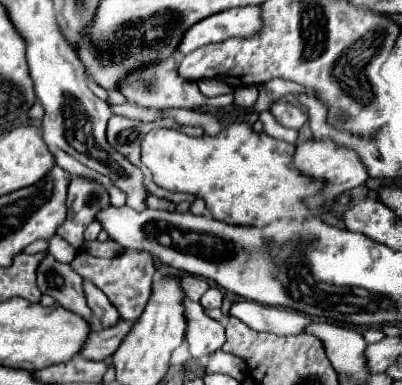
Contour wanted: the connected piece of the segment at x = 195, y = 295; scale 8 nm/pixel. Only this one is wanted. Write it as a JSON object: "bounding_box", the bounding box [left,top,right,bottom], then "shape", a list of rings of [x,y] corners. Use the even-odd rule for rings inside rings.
{"bounding_box":[181,273,209,301],"shape":[[[185,273],[181,277],[181,281],[183,281],[181,287],[185,289],[185,293],[191,301],[199,301],[203,297],[203,293],[209,289],[209,283],[203,277],[197,277],[197,275],[191,275],[191,273]]]}

